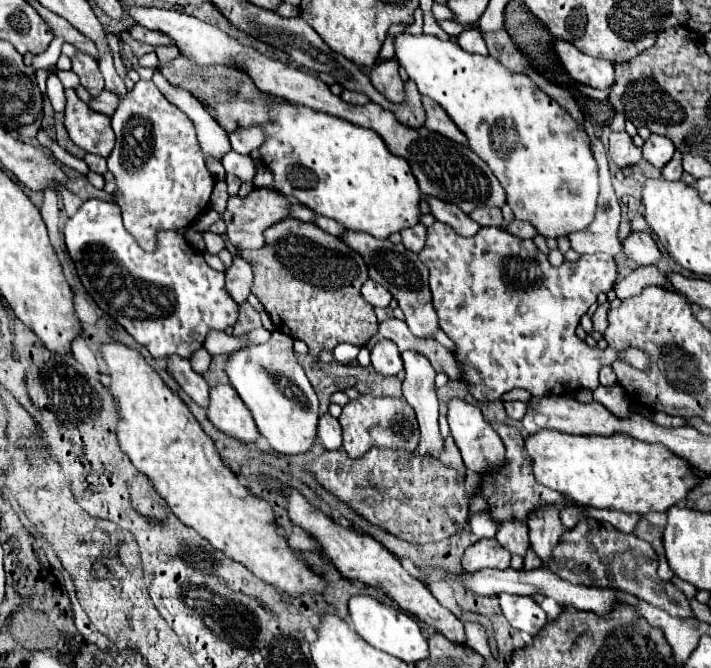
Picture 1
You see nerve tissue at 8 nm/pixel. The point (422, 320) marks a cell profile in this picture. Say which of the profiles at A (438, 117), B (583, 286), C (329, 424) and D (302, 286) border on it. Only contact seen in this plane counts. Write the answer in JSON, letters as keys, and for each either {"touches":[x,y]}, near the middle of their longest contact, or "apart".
{"A":"apart","B":{"touches":[429,290]},"C":"apart","D":{"touches":[359,253]}}

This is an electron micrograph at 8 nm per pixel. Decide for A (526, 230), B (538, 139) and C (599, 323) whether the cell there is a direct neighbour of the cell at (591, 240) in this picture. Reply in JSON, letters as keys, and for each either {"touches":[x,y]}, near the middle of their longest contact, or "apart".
{"A":"apart","B":{"touches":[599,184]},"C":"apart"}

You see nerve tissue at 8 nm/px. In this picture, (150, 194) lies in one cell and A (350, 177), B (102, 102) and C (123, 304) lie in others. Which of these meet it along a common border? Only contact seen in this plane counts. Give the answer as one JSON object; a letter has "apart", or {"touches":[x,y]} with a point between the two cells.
{"A":"apart","B":{"touches":[118,106]},"C":{"touches":[132,235]}}

